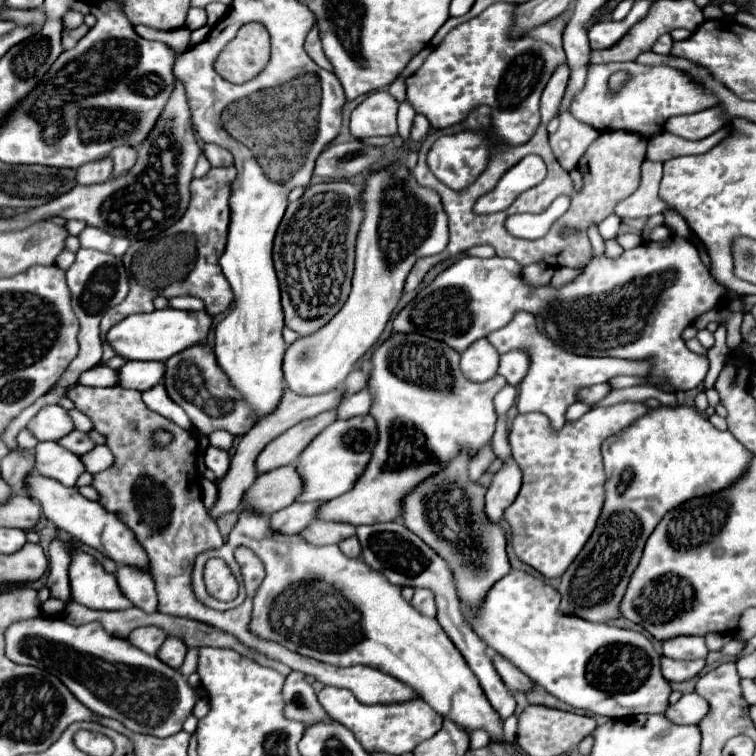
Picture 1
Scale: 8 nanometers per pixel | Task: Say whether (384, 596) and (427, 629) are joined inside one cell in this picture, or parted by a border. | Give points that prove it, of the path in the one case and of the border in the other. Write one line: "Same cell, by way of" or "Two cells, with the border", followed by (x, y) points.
Same cell, by way of (406, 614)

